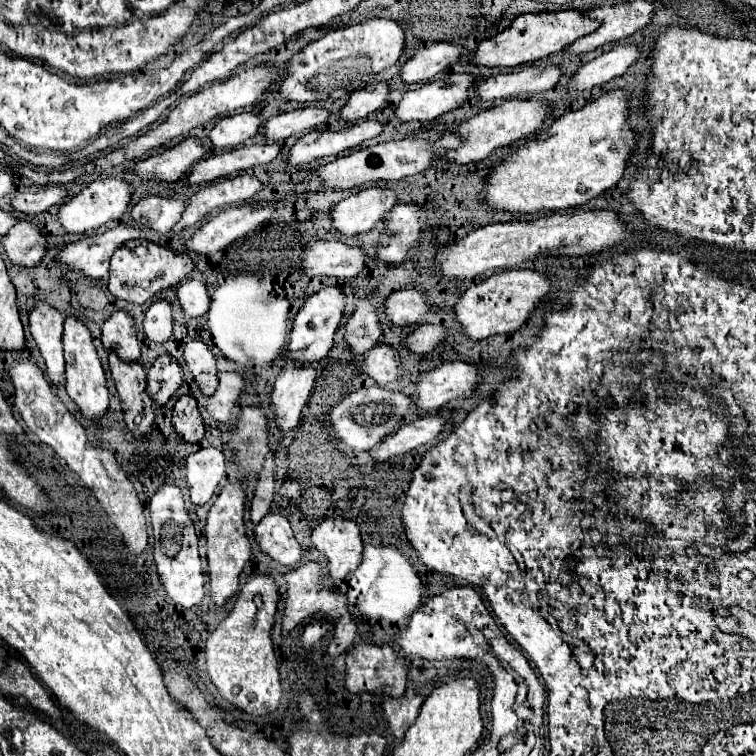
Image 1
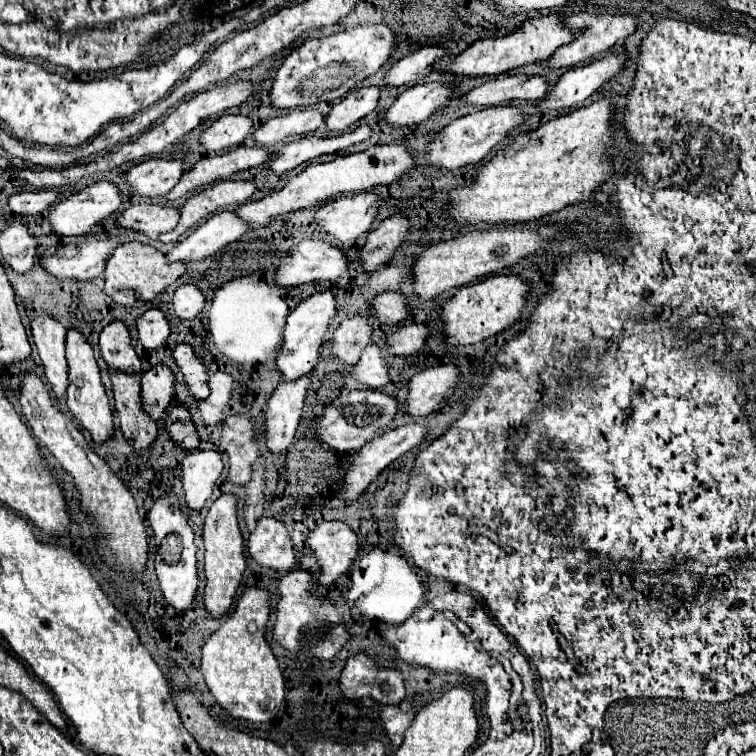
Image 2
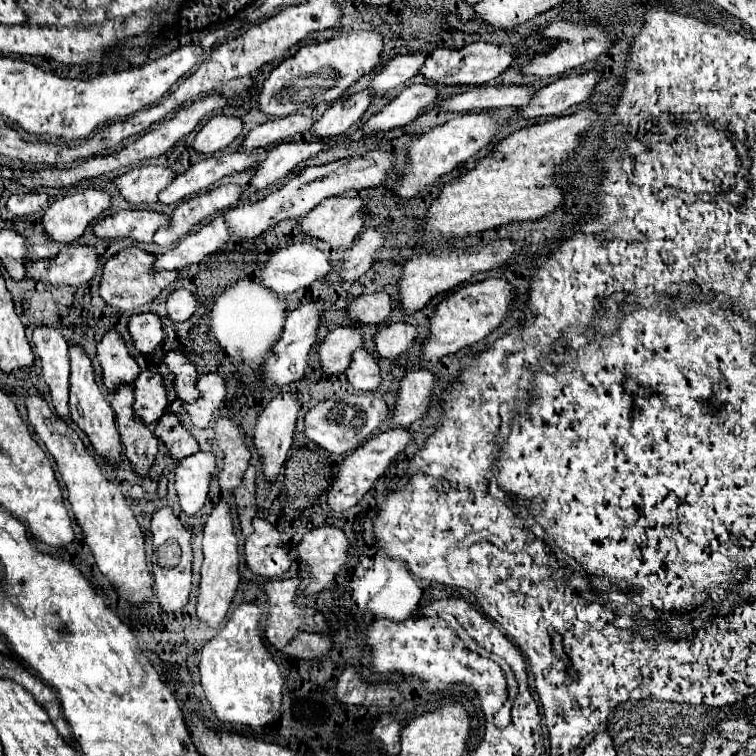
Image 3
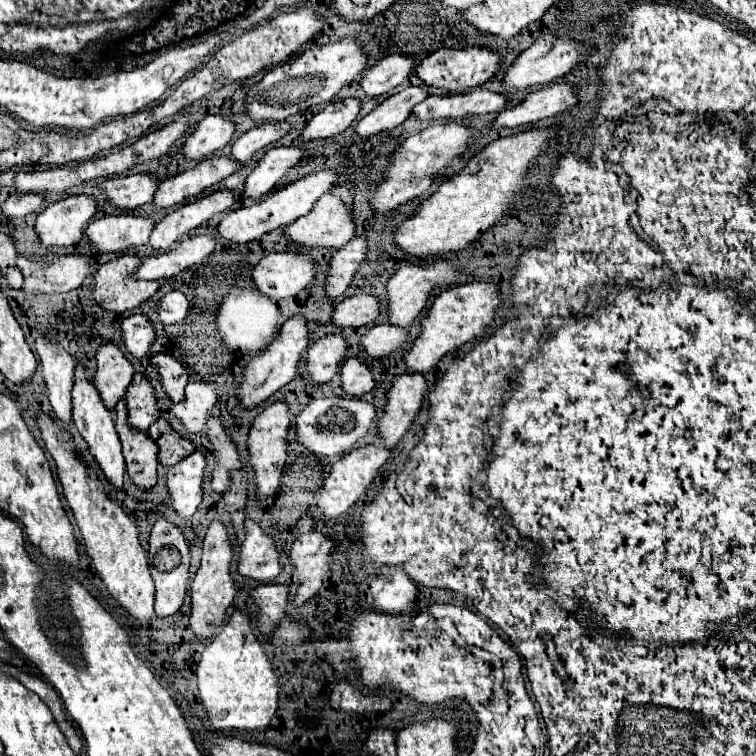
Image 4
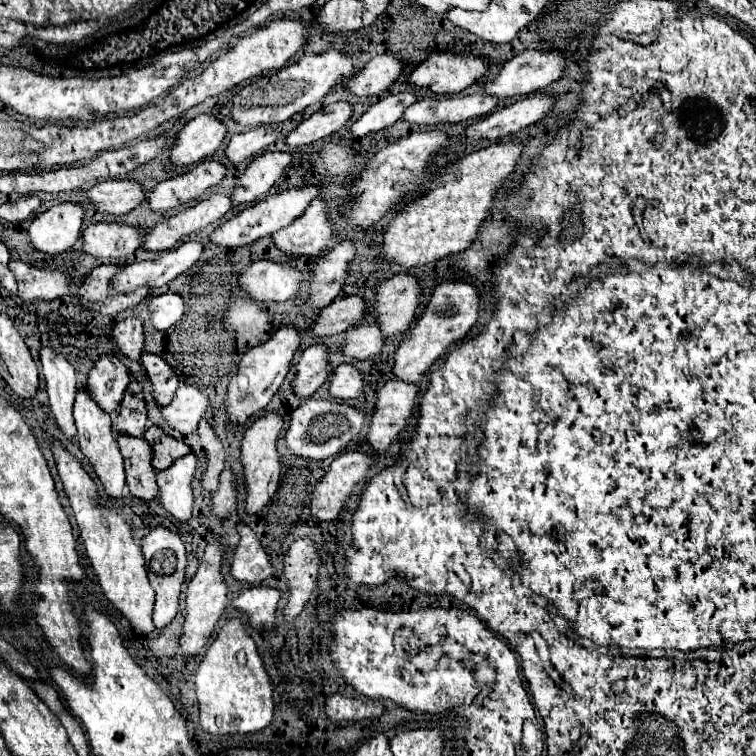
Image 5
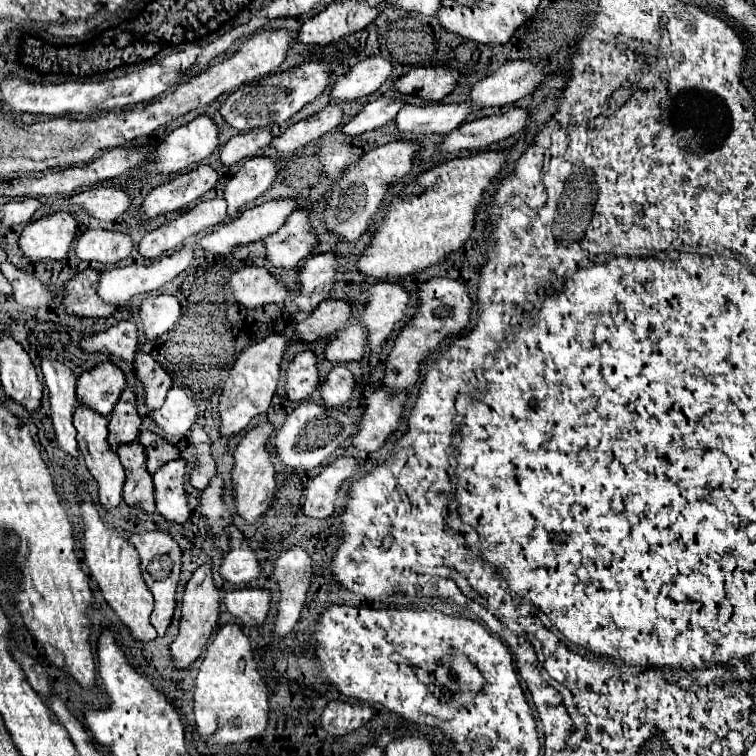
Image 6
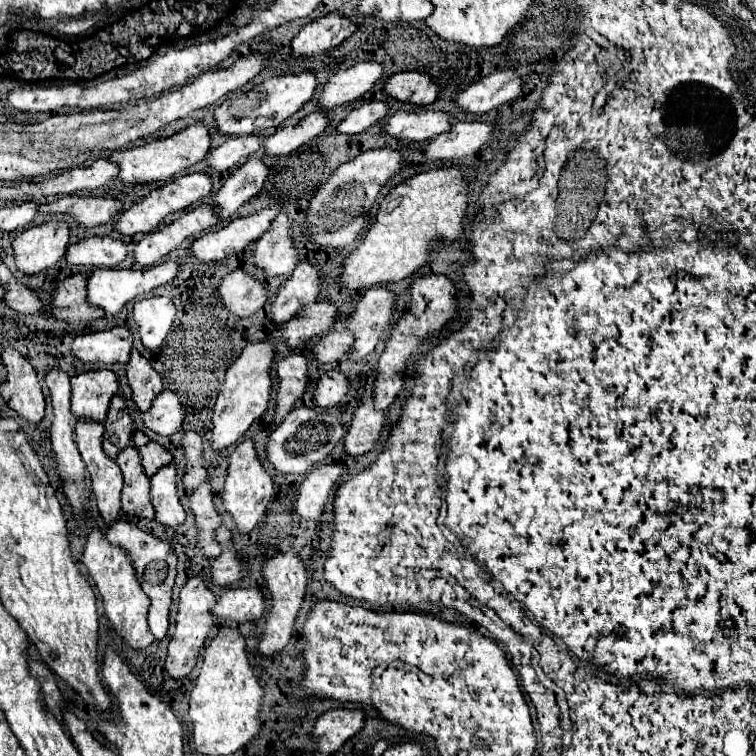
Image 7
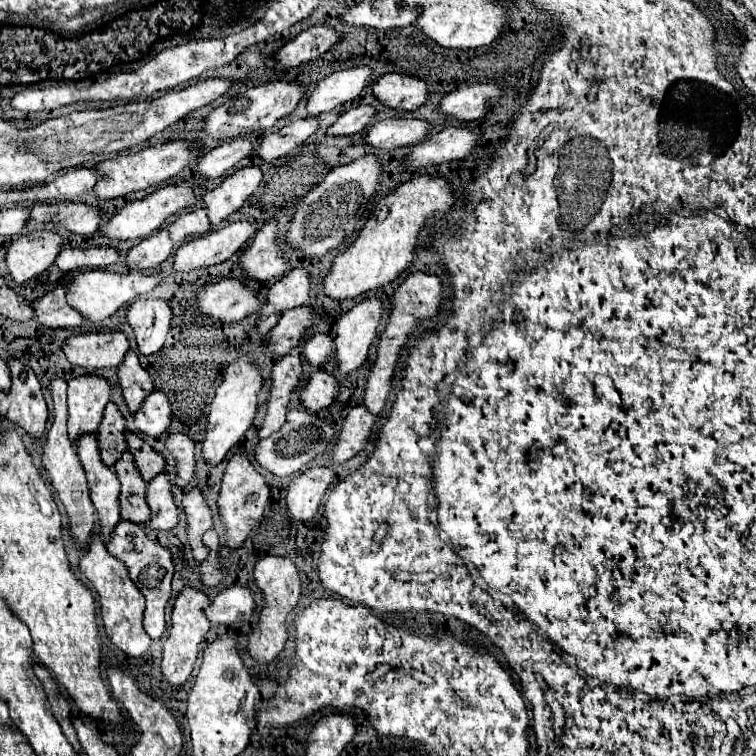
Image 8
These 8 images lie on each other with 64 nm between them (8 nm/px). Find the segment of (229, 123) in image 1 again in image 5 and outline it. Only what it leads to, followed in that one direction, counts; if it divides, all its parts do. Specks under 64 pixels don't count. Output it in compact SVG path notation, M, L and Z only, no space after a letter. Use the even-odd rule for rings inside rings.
M202 114L190 120L172 142L168 160L174 166L192 166L212 156L226 136L226 126L214 116Z

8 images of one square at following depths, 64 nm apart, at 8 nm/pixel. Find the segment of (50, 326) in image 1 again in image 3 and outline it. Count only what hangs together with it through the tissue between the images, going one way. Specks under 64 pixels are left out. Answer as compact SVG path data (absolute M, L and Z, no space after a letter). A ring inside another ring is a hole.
M36 328L34 348L42 360L42 376L50 388L52 406L58 416L68 418L68 388L70 388L70 358L68 344L56 328Z

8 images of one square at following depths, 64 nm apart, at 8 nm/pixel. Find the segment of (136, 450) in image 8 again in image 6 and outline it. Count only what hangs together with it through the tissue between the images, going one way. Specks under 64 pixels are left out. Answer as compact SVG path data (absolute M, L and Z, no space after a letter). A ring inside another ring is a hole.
M142 428L142 432L138 434L138 442L146 450L146 468L150 470L150 474L154 474L166 462L176 460L180 456L180 450L176 446L168 444L164 438L160 438L158 434L154 434L146 428Z

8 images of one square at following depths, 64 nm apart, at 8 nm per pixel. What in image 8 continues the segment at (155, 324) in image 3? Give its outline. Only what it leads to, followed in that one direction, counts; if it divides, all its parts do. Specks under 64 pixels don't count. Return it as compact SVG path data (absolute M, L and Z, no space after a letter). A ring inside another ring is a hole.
M92 332L70 336L62 344L72 366L82 366L88 370L114 368L124 360L124 354L130 350L128 340L122 332Z

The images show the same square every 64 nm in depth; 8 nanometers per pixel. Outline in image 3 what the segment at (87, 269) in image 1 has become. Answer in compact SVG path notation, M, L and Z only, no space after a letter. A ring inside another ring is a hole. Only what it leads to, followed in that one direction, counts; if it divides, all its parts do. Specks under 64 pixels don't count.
M72 244L52 260L26 260L26 278L52 286L84 286L98 272L98 256L90 246Z

